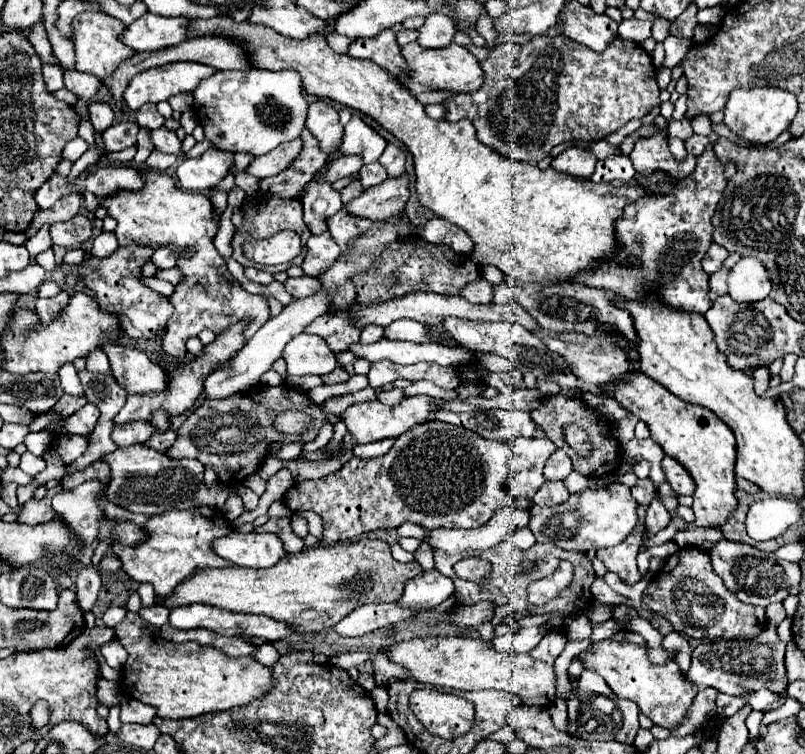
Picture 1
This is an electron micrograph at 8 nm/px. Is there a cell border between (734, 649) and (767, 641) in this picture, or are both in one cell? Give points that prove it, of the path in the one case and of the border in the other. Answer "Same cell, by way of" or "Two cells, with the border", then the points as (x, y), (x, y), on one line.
Same cell, by way of (765, 639)

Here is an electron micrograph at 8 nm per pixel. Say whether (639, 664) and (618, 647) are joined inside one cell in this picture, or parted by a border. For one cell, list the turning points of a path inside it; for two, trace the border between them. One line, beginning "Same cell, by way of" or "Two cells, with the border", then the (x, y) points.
Same cell, by way of (628, 654)

